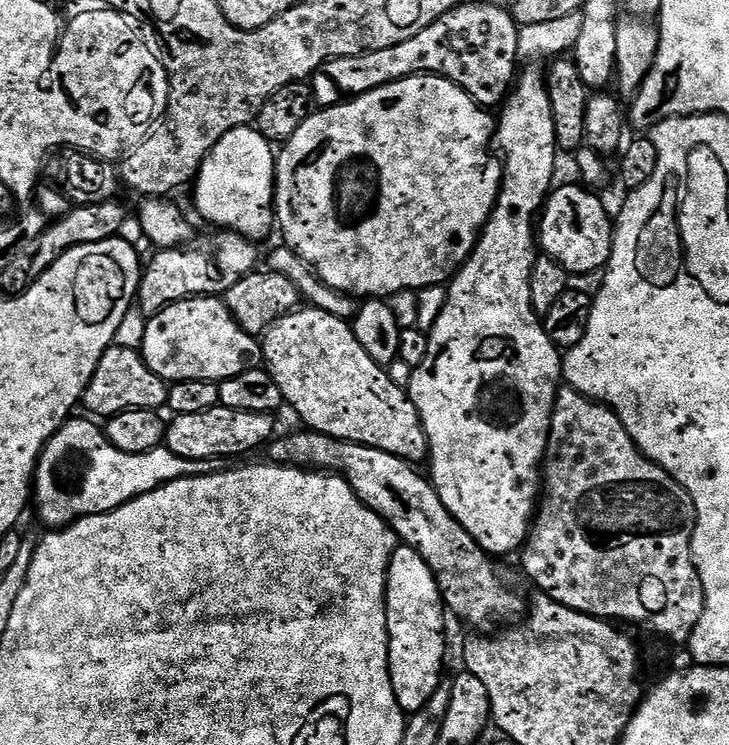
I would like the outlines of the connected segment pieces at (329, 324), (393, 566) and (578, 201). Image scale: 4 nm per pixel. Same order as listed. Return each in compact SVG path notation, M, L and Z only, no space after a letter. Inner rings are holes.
M301 307L277 320L263 333L262 364L270 378L278 382L285 405L296 411L305 429L321 432L335 440L386 450L386 454L394 454L413 466L423 465L423 460L425 463L429 459L428 435L414 402L407 391L381 365L376 364L366 350L362 350L362 342L358 342L349 321L334 318L334 314L326 314L326 310Z
M397 547L390 558L386 590L388 669L398 706L405 714L422 710L440 685L444 651L448 648L448 640L444 637L444 616L444 599L430 566L426 566L426 558L413 548Z
M564 184L561 188L559 185L545 200L538 216L538 248L569 274L599 273L608 267L608 260L612 257L614 220L611 215L608 217L603 202L592 193L595 191L576 184Z

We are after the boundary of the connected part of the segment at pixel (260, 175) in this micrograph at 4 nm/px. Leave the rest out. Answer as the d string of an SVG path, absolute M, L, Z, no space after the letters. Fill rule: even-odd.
M254 126L230 130L210 150L194 181L197 210L217 229L234 231L253 242L266 239L274 232L276 158L272 141Z

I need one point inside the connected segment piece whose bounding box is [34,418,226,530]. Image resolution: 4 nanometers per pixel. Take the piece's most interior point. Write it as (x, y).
(80, 473)

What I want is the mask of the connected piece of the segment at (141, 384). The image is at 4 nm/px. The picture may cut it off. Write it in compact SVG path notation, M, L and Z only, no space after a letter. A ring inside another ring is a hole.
M113 346L106 350L106 354L102 354L102 362L98 362L98 370L94 370L90 386L86 386L82 404L96 418L116 416L131 408L154 412L167 405L169 387L169 381L154 374L139 351Z

